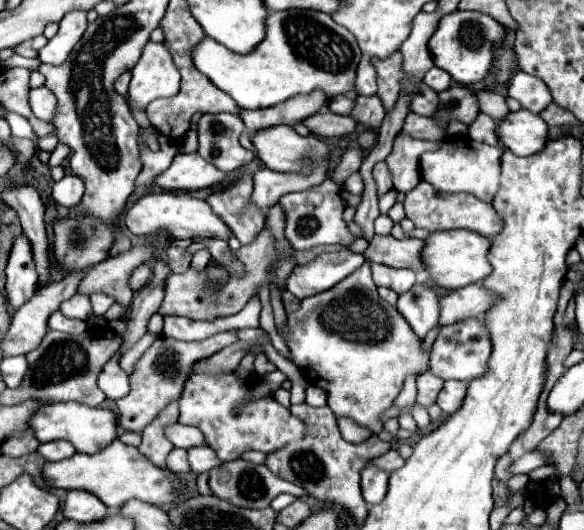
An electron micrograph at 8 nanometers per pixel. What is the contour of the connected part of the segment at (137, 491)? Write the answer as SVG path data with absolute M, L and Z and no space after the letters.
M119 439L103 447L101 451L87 455L87 453L75 453L73 457L65 461L47 461L43 465L43 479L49 487L55 489L83 489L99 497L107 507L121 507L121 503L129 499L141 499L151 505L163 505L171 503L177 497L177 491L181 489L181 483L175 479L175 475L165 469L153 467L139 451L137 447L125 445Z

